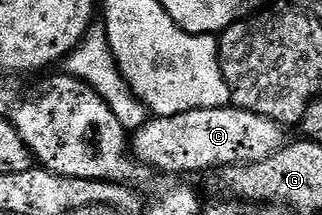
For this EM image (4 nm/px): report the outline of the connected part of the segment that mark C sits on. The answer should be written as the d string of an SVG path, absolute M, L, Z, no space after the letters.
M228 105L148 118L133 132L129 147L144 168L152 167L167 175L191 175L194 171L207 171L210 167L222 169L265 161L285 146L283 131L282 123Z

